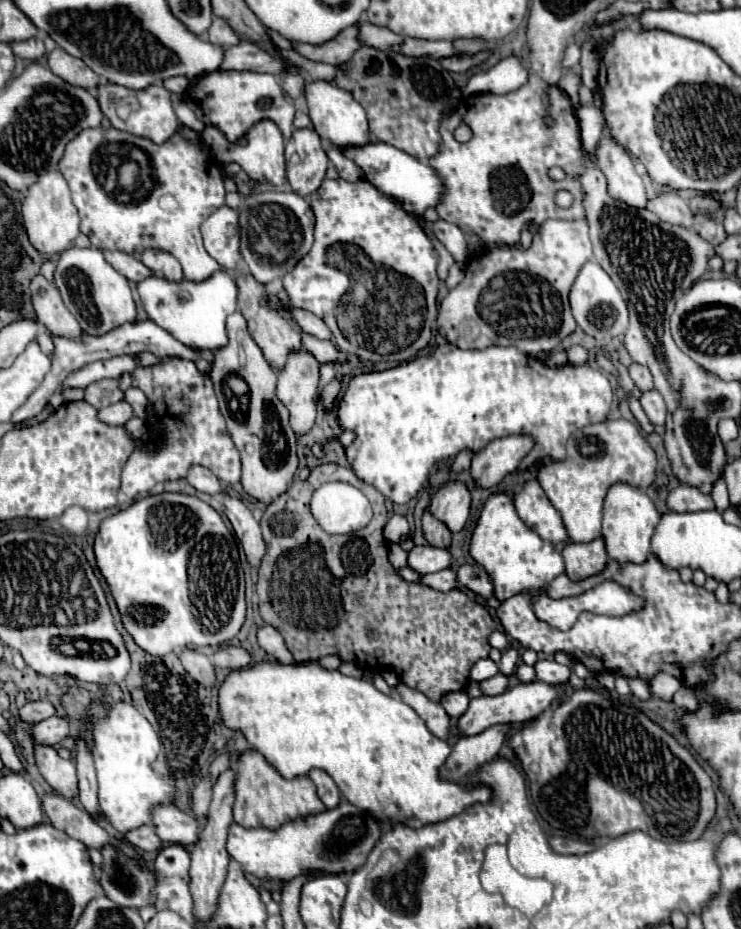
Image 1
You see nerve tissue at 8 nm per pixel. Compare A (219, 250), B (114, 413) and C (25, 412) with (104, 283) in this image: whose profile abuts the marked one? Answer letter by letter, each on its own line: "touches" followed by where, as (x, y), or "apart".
A: apart
B: apart
C: touches (112, 330)

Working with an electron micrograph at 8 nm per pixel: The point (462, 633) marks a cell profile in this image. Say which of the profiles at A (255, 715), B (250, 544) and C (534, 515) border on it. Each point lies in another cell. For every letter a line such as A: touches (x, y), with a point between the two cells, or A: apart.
A: touches (307, 661)
B: touches (265, 544)
C: apart

